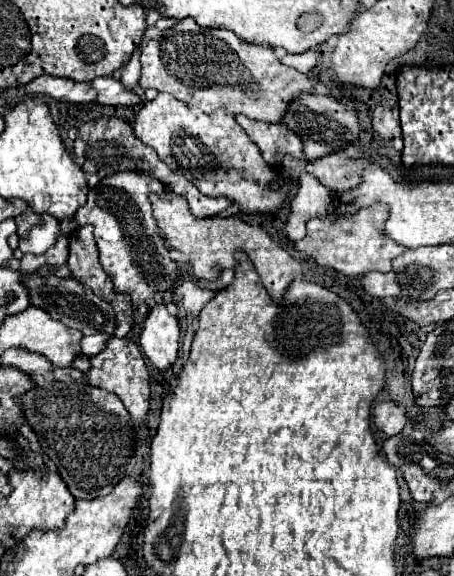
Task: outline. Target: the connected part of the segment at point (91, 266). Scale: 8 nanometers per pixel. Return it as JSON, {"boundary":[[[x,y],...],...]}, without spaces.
{"boundary":[[[91,225],[75,231],[69,237],[69,259],[67,267],[71,269],[71,277],[79,283],[93,289],[97,297],[103,297],[115,309],[115,319],[121,323],[127,319],[127,311],[131,309],[129,297],[117,295],[113,291],[113,283],[109,275],[99,265],[99,251],[93,239]]]}

